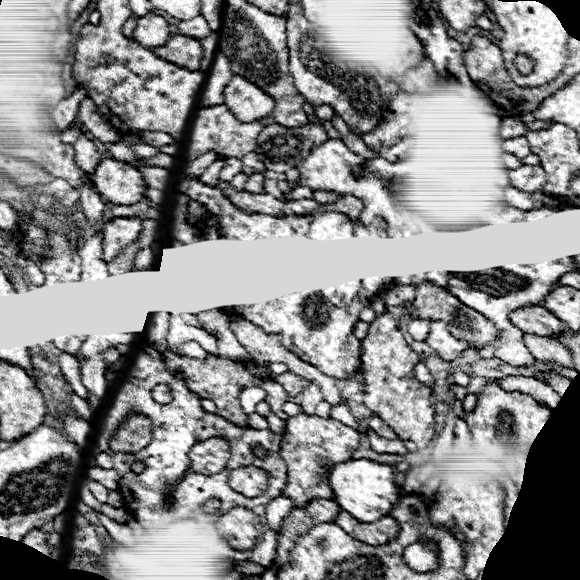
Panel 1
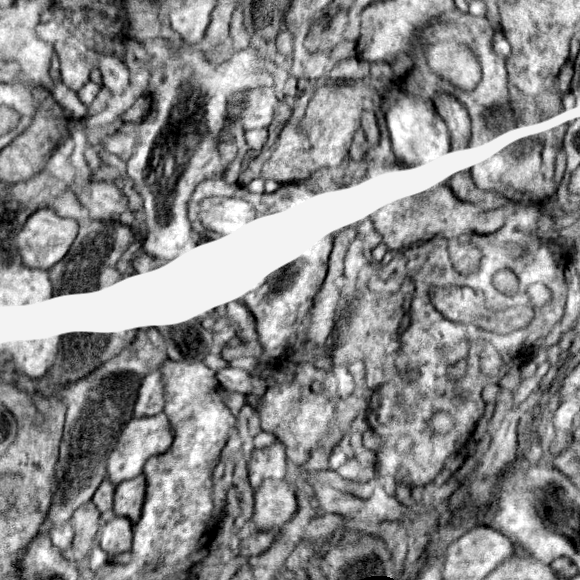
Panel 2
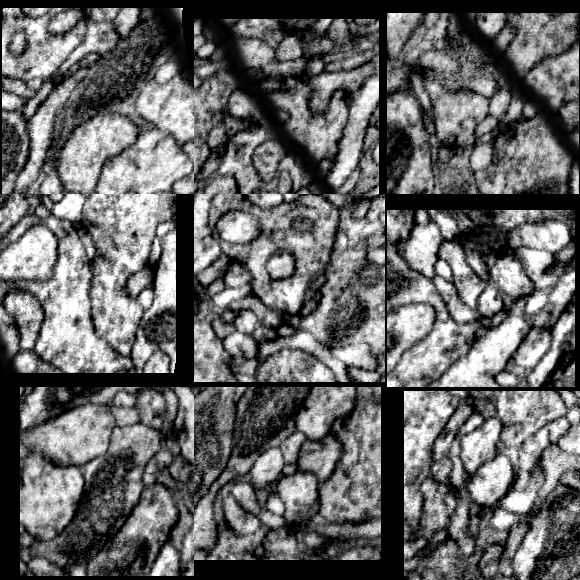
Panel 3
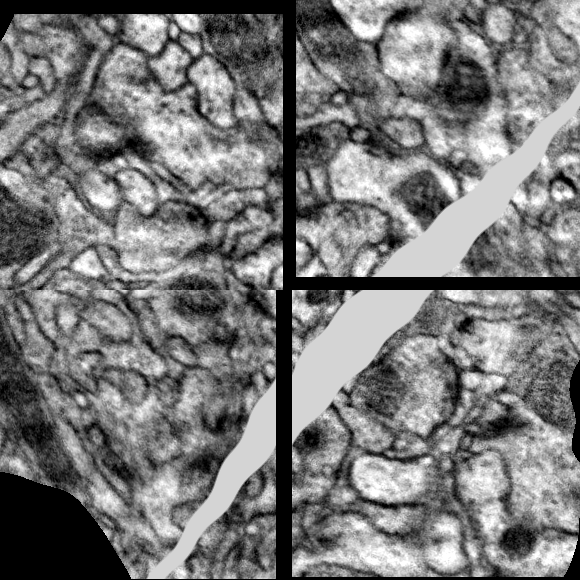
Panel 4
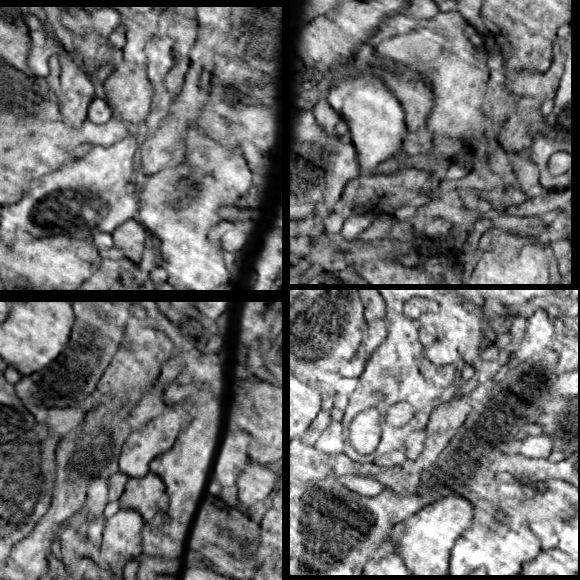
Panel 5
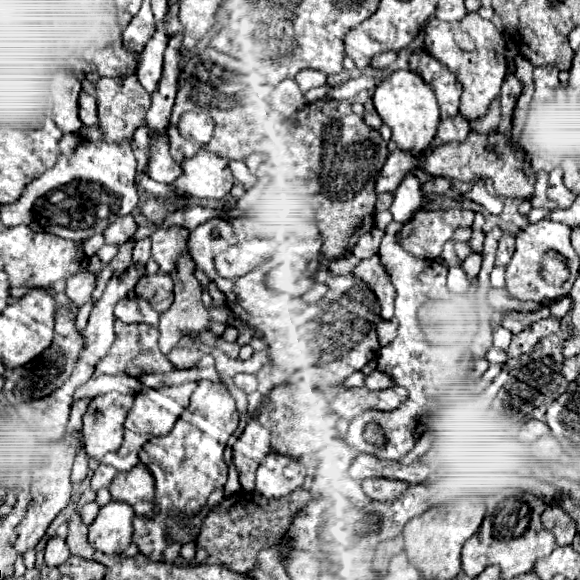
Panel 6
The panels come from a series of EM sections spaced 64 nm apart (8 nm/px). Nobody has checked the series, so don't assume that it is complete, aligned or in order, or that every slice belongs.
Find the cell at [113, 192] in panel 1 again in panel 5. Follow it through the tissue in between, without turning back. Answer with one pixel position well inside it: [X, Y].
[258, 481]

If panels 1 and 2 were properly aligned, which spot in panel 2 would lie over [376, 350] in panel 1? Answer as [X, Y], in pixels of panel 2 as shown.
[286, 168]

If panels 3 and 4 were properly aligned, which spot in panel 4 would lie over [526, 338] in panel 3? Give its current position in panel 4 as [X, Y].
[514, 208]

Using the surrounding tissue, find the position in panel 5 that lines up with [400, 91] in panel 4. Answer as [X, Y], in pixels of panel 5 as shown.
[96, 257]

